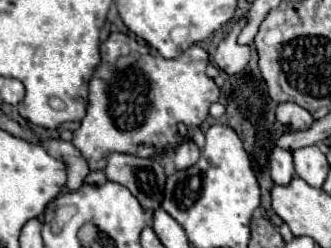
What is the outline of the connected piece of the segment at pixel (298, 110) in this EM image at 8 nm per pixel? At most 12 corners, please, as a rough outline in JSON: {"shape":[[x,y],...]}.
{"shape":[[294,101],[276,107],[276,119],[296,131],[310,127],[310,111]]}

